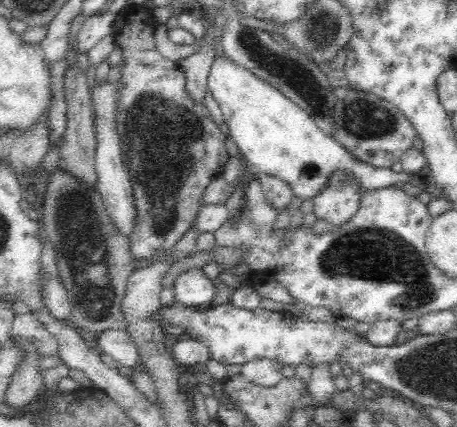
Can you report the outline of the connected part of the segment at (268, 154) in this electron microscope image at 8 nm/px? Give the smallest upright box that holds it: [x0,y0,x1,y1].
[208,55,411,201]

